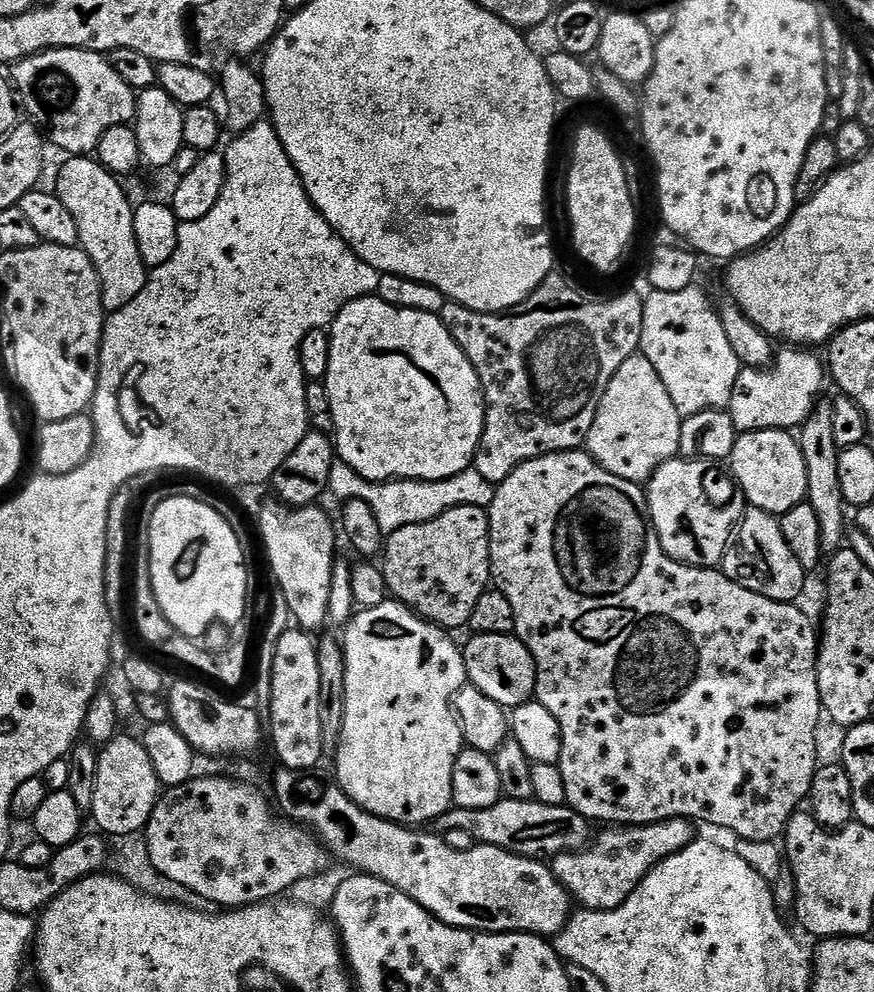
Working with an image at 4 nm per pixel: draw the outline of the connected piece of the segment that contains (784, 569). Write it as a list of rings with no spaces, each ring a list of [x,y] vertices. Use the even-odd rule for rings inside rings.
[[[749,511],[739,521],[738,535],[728,549],[726,568],[742,586],[746,586],[746,590],[754,590],[754,594],[762,594],[783,604],[799,601],[804,592],[806,573],[802,562],[794,558],[794,550],[790,550],[782,534],[779,519],[762,512]]]

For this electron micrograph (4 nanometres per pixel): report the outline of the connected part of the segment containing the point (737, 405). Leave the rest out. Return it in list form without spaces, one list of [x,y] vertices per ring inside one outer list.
[[[800,346],[781,348],[775,353],[771,367],[741,367],[738,382],[734,382],[734,394],[730,394],[730,402],[726,409],[737,433],[771,428],[796,430],[818,407],[820,391],[824,388],[824,376],[826,380],[826,368],[821,357],[819,360],[812,353],[815,351],[805,350]]]

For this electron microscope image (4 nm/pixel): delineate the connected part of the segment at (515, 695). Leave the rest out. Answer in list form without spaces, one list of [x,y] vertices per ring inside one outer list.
[[[479,634],[463,645],[464,670],[467,683],[474,685],[486,698],[494,698],[505,710],[517,708],[533,699],[536,690],[536,663],[530,650],[515,635]]]

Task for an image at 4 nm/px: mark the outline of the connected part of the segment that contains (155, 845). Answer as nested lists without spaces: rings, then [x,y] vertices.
[[[199,776],[187,780],[182,786],[167,789],[157,800],[143,829],[150,860],[165,881],[169,880],[212,904],[221,904],[221,909],[235,910],[283,897],[300,879],[310,878],[326,868],[324,845],[311,831],[277,815],[263,793],[236,778]]]

